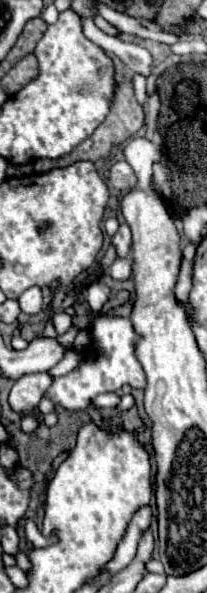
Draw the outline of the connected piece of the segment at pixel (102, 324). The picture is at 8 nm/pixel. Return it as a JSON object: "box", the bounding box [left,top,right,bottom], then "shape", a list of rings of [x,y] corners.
{"box":[46,316,146,412],"shape":[[[100,316],[92,322],[90,334],[92,334],[92,350],[82,354],[78,368],[64,376],[54,378],[54,384],[50,384],[50,388],[46,390],[46,398],[50,398],[56,406],[70,412],[88,408],[90,402],[102,392],[116,392],[124,384],[142,390],[146,384],[146,376],[140,370],[138,358],[134,354],[136,342],[140,340],[140,336],[134,332],[130,318]]]}

